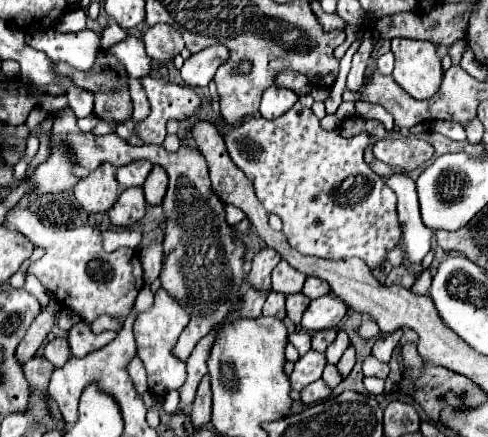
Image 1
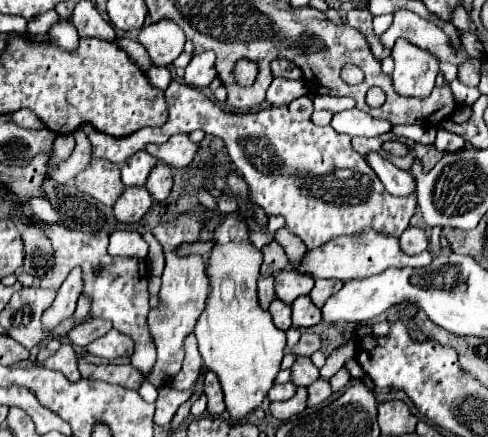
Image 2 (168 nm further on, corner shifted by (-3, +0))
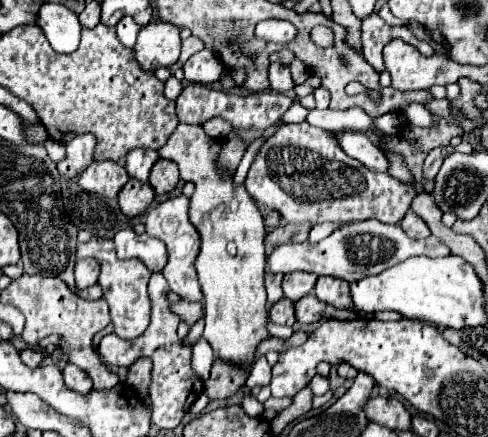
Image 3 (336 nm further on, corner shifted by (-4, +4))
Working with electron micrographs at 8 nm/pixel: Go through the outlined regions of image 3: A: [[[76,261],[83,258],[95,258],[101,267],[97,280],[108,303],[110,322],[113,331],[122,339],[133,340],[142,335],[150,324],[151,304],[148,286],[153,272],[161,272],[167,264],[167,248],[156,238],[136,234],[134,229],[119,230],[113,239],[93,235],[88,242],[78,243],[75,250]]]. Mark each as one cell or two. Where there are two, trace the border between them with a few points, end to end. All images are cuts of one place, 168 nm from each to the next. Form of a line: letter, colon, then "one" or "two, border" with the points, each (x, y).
A: two, border (113, 239), (114, 250), (121, 258), (138, 258), (152, 273)

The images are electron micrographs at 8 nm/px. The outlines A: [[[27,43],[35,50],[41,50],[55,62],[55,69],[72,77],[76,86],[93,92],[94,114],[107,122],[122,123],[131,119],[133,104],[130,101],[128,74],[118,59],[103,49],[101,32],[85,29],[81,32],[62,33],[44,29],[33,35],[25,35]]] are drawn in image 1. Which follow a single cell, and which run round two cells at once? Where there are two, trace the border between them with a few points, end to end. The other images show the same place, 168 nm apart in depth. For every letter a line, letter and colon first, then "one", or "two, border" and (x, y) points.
A: two, border (103, 49), (98, 54), (95, 64), (89, 70), (77, 70), (65, 62), (55, 63)

